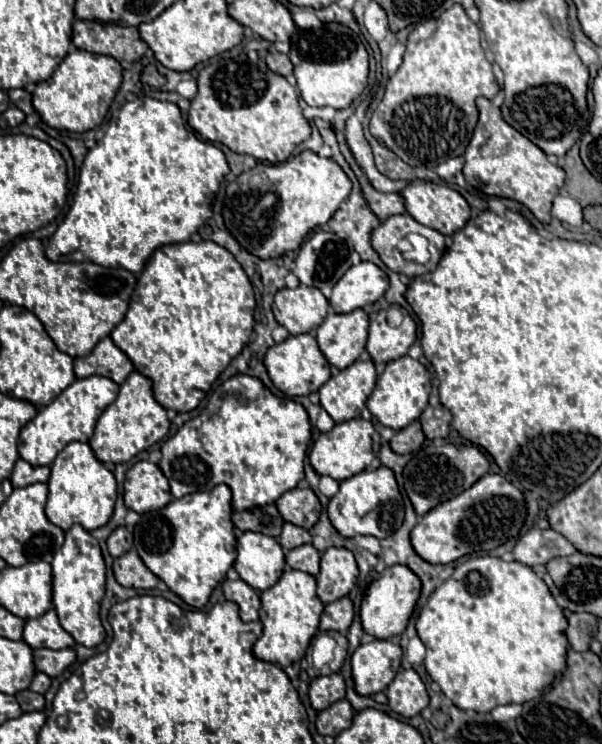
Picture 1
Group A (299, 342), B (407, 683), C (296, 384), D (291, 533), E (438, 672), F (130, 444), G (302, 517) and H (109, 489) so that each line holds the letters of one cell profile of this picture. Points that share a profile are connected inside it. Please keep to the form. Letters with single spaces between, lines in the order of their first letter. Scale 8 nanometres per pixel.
A C
B
D
E
F
G
H

